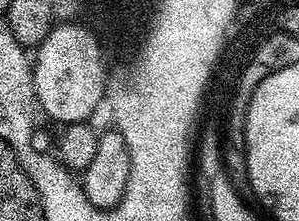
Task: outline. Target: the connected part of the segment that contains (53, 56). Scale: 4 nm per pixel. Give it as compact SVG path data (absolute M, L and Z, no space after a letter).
M77 20L62 22L62 26L61 23L54 25L53 31L36 47L32 59L36 105L40 113L42 110L57 124L89 122L95 106L107 94L105 54L101 51L100 40L88 30L88 25Z

